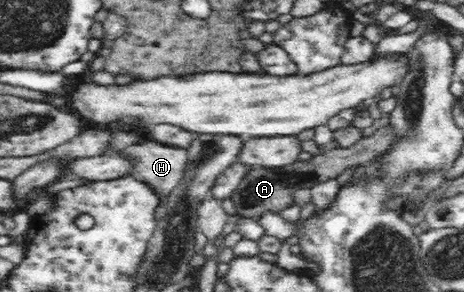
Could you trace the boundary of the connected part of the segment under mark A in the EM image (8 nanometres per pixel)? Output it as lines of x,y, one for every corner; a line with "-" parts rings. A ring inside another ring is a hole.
390,127
372,130
364,135
361,141
350,148
335,148
313,156
309,161
298,161
286,167
254,167
240,187
232,193
230,200
237,208
237,214
257,219
264,210
280,213
295,203
294,193
298,189
311,188
330,179
336,179
346,168
372,163
380,153
390,149
394,141
394,132

